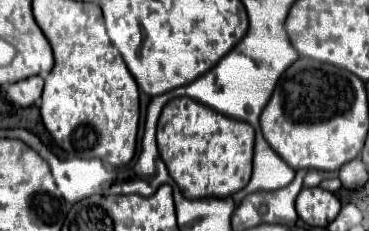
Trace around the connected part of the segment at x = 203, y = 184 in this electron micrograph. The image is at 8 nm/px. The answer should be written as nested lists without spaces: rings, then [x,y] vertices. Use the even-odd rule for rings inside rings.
[[[190,97],[172,99],[162,109],[156,141],[170,177],[186,199],[228,197],[244,189],[250,181],[254,153],[252,125],[226,117]]]

